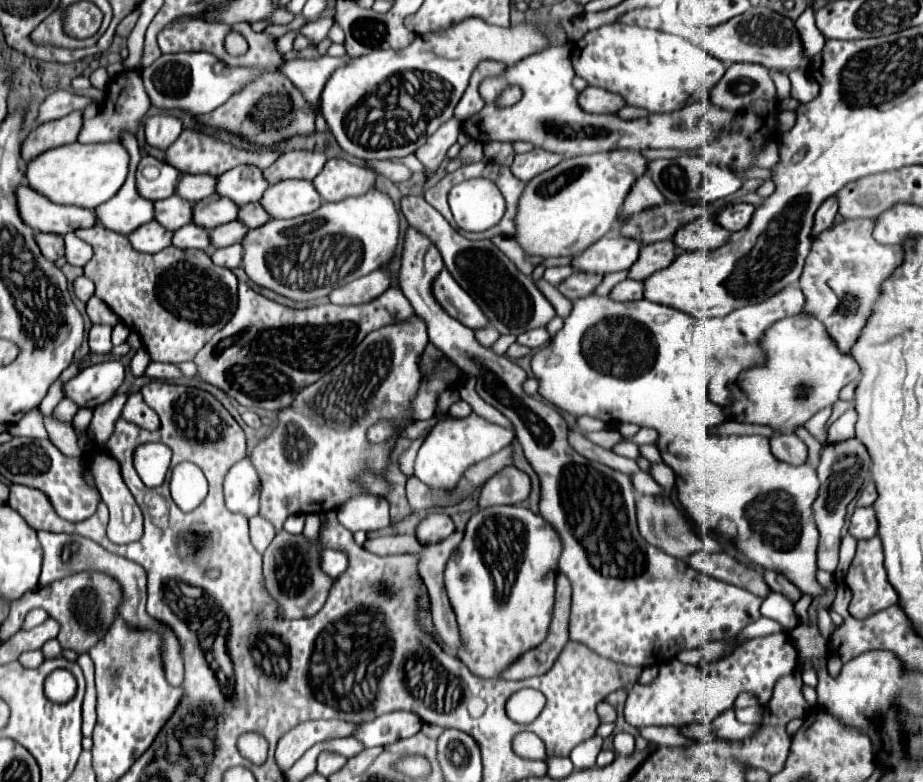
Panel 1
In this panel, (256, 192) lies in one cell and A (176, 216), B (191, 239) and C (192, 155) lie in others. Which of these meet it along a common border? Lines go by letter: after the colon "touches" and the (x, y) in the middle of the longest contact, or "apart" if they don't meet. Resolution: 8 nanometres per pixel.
A: apart
B: apart
C: touches (241, 164)

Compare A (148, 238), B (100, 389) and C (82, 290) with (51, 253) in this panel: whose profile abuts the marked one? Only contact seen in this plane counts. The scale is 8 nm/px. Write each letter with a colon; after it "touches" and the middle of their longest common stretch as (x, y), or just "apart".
A: apart
B: apart
C: apart

